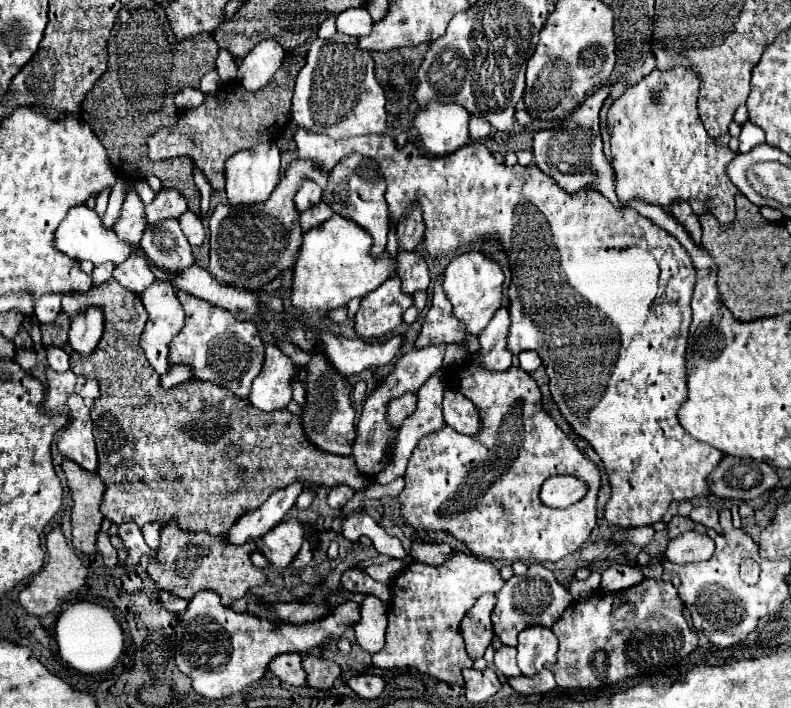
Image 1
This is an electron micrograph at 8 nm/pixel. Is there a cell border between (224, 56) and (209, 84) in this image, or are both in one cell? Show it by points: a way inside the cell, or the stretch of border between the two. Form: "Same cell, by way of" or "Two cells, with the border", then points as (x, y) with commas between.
Two cells, with the border (215, 68), (219, 73), (222, 84)

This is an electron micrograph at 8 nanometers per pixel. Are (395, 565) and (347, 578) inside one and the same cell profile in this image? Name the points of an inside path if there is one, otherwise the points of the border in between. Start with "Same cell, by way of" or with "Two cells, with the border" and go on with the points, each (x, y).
Two cells, with the border (362, 566), (363, 570), (374, 581), (379, 581), (385, 584), (391, 584)

